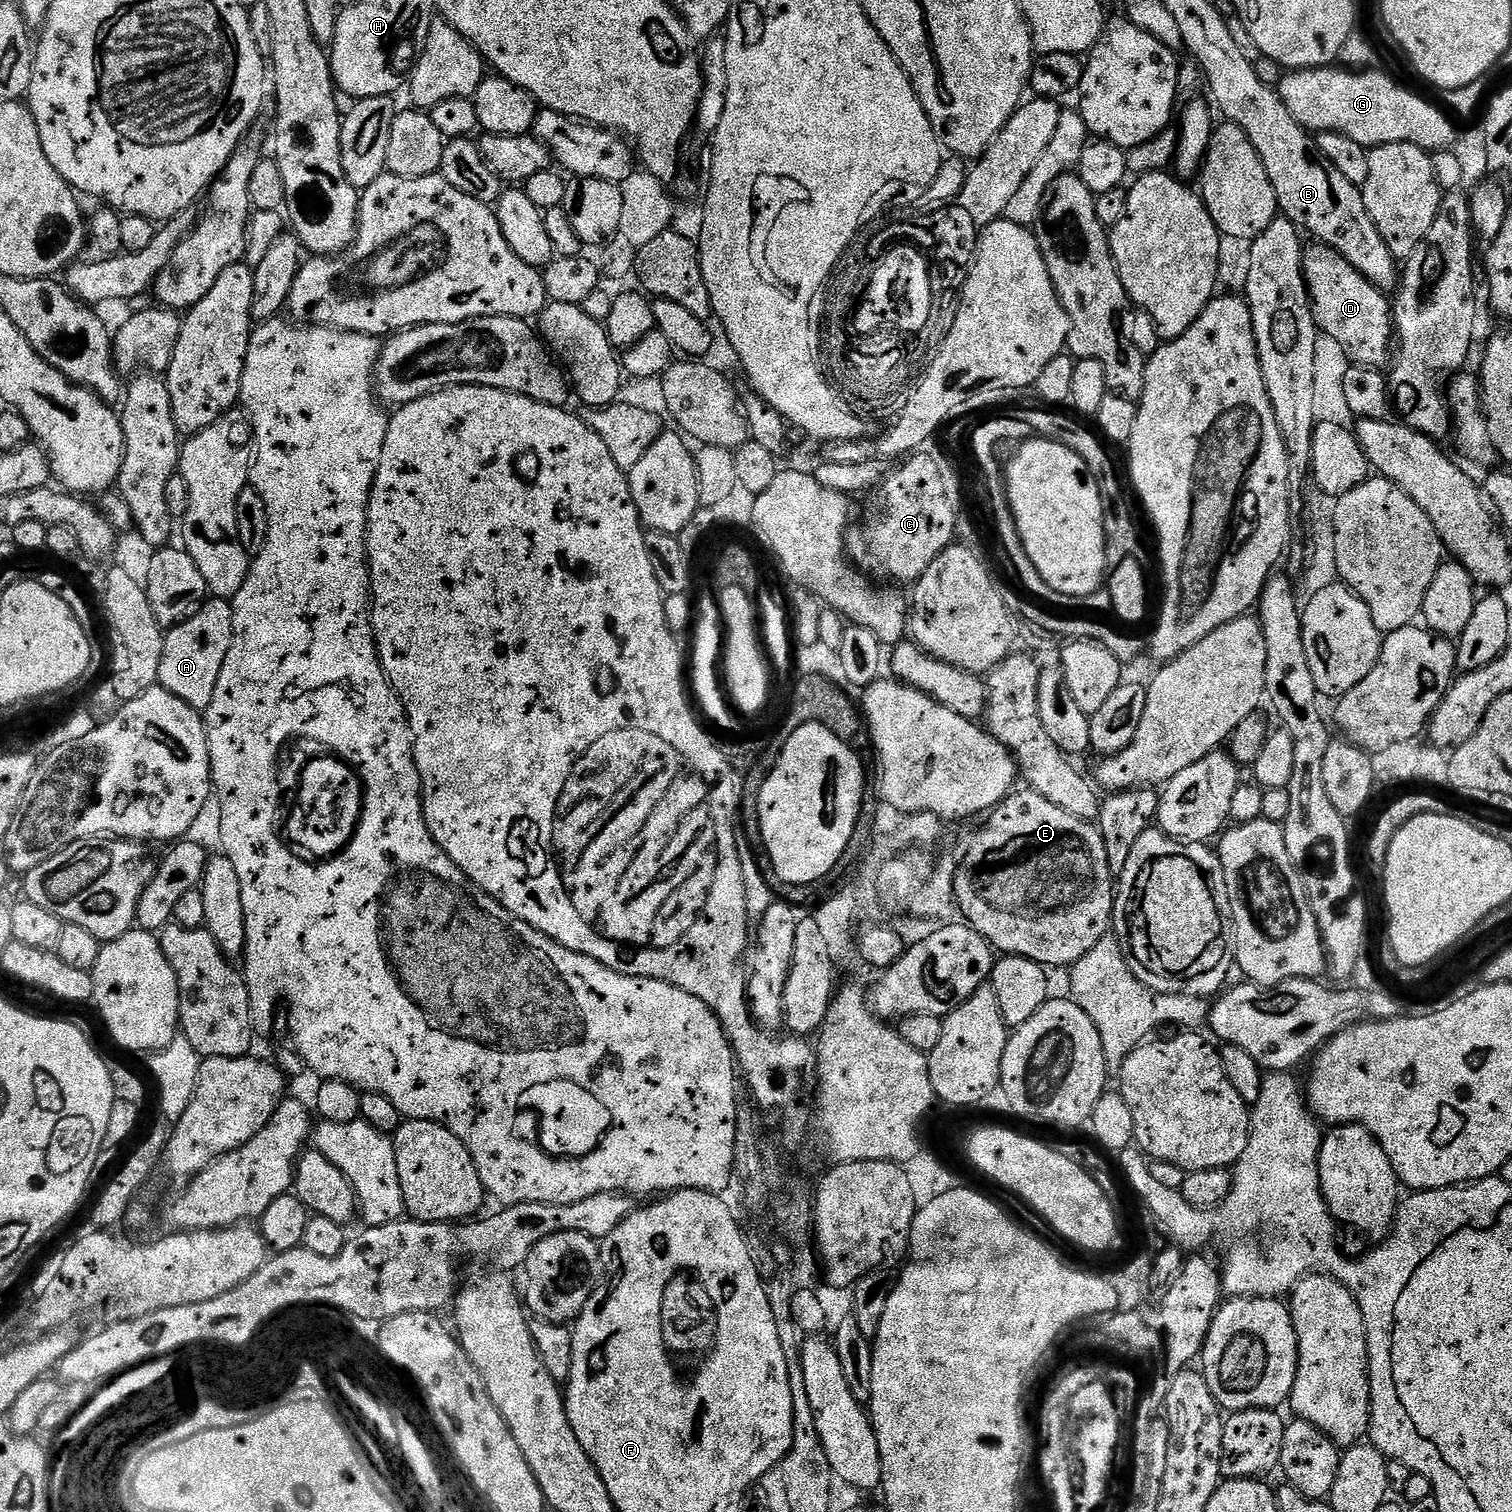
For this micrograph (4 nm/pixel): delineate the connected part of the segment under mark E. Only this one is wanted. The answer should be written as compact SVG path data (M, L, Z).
M1031 790L1013 791L1005 800L993 808L990 815L983 821L984 829L972 840L964 861L956 864L956 877L954 878L954 904L965 921L971 924L982 938L986 938L997 953L1010 956L1030 958L1034 962L1052 968L1064 968L1077 964L1102 938L1109 935L1112 928L1112 906L1114 903L1114 877L1110 870L1110 862L1106 858L1106 846L1100 837L1100 829L1095 823L1074 818L1074 814L1066 814L1062 806L1054 806L1054 802L1046 802L1042 794Z

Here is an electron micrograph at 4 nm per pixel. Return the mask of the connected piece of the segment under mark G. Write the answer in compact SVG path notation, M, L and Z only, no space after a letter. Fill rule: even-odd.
M1343 66L1292 70L1280 77L1278 91L1286 110L1290 110L1292 117L1303 128L1307 128L1309 133L1337 132L1346 138L1354 138L1354 142L1369 150L1387 144L1413 144L1429 154L1451 149L1456 140L1456 132L1448 121L1449 113L1443 107L1435 108L1418 93L1403 88L1386 73L1376 71L1349 70Z

